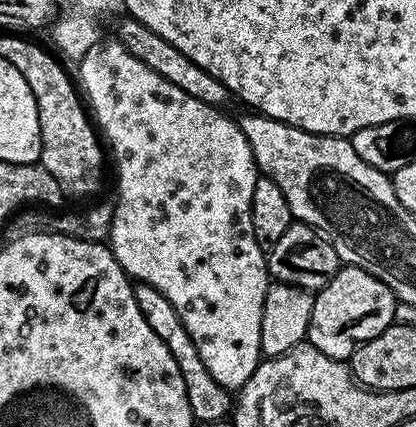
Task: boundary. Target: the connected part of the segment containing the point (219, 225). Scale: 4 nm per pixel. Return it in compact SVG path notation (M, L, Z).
M119 40L97 42L94 48L90 48L90 52L86 52L84 58L79 59L78 66L80 66L81 82L79 85L82 90L82 85L84 85L83 93L86 95L86 102L91 113L94 115L95 125L106 142L106 137L108 137L108 142L112 145L112 154L116 157L116 198L114 197L110 235L112 254L129 279L145 282L150 288L158 288L158 292L162 292L162 296L166 296L166 300L170 300L170 304L174 304L174 312L178 312L186 332L190 332L190 340L194 340L194 348L198 348L198 356L202 356L202 364L206 364L206 372L210 372L210 376L214 376L214 380L218 380L218 384L225 386L228 391L239 391L240 387L246 384L246 380L250 380L250 376L256 371L256 366L262 361L260 352L262 308L270 285L266 250L265 247L258 244L258 240L254 236L254 224L250 220L250 208L258 171L254 156L250 152L250 144L242 132L240 123L236 120L231 122L224 115L223 109L210 104L202 104L202 100L194 100L194 96L186 96L186 92L182 92L182 88L174 88L174 84L170 84L170 80L162 80L162 76L158 76L158 72L154 72L146 64L142 64L142 60L130 56L130 52Z

